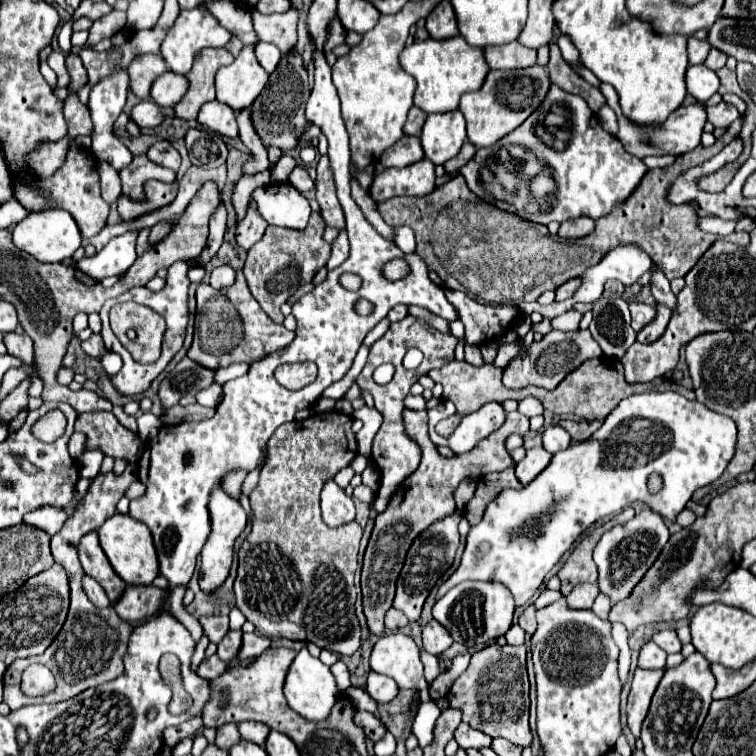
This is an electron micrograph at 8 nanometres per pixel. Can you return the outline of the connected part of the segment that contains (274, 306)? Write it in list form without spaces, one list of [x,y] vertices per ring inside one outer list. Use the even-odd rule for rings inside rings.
[[[313,212],[309,218],[307,228],[303,230],[291,230],[291,228],[279,228],[279,226],[269,226],[263,234],[263,238],[249,248],[243,274],[247,278],[247,284],[251,288],[251,294],[255,300],[261,304],[261,308],[267,312],[267,316],[281,324],[283,314],[281,314],[281,304],[287,302],[287,298],[309,278],[315,276],[315,272],[327,264],[331,256],[331,246],[321,240],[325,222],[319,212]]]

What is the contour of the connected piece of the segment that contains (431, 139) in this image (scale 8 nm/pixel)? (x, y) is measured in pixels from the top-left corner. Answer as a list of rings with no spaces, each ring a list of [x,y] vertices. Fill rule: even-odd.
[[[459,110],[431,114],[421,132],[421,146],[433,164],[451,160],[465,142],[465,118]]]

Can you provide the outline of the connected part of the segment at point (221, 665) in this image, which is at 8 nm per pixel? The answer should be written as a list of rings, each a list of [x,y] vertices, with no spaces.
[[[215,654],[215,656],[211,656],[209,660],[201,662],[201,666],[197,668],[197,672],[199,672],[201,678],[213,680],[215,676],[221,676],[221,674],[225,672],[225,668],[227,668],[227,662],[219,662],[219,656]]]

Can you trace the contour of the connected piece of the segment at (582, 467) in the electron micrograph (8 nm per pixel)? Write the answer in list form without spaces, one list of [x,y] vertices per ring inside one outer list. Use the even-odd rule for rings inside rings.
[[[645,392],[621,400],[595,434],[583,442],[571,444],[563,452],[557,452],[549,466],[531,484],[521,490],[503,490],[489,502],[481,522],[471,526],[467,534],[467,546],[459,568],[439,586],[439,596],[465,580],[493,580],[511,590],[515,606],[525,606],[541,586],[547,572],[597,520],[613,516],[633,502],[647,502],[653,512],[667,520],[675,520],[697,488],[715,482],[723,474],[735,452],[735,438],[737,428],[731,418],[711,412],[697,400],[689,402],[677,392]],[[653,472],[663,478],[663,488],[655,494],[647,492],[647,478]]]

